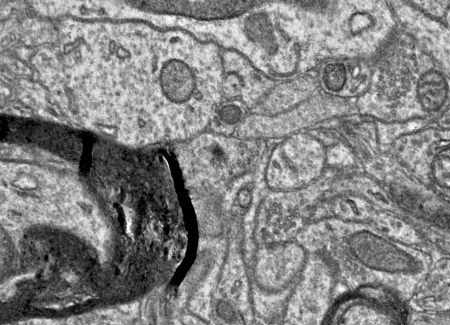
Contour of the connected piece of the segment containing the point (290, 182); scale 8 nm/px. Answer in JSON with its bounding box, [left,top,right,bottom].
[266,131,326,190]

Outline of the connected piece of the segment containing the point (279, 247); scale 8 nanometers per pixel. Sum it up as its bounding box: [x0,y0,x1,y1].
[253,240,307,291]

